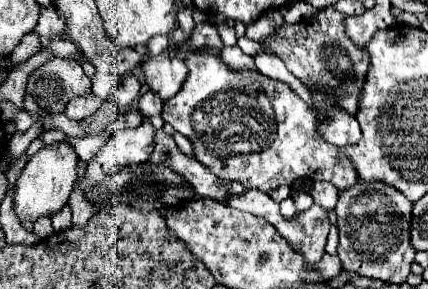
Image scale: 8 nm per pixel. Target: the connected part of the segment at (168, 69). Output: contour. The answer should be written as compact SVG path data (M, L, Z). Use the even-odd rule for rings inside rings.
M166 53L146 59L142 65L148 87L162 99L174 97L188 77L188 67L182 57L168 57Z

